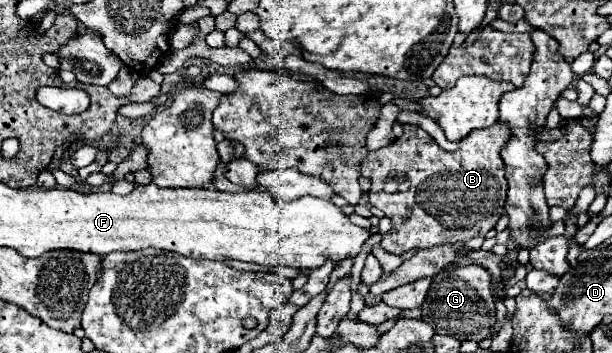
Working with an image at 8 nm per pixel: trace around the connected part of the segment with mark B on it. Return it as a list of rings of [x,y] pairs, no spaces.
[[[496,121],[488,129],[472,131],[470,135],[458,141],[458,151],[448,153],[442,147],[438,147],[436,141],[422,127],[404,125],[404,135],[400,139],[394,139],[390,145],[368,153],[366,159],[360,163],[360,173],[372,183],[374,197],[370,197],[370,203],[384,211],[384,215],[390,217],[394,225],[392,231],[382,237],[380,245],[390,253],[400,255],[414,247],[428,249],[444,243],[466,243],[476,235],[484,237],[504,215],[508,185],[504,179],[504,163],[500,151],[510,137],[510,125]]]

